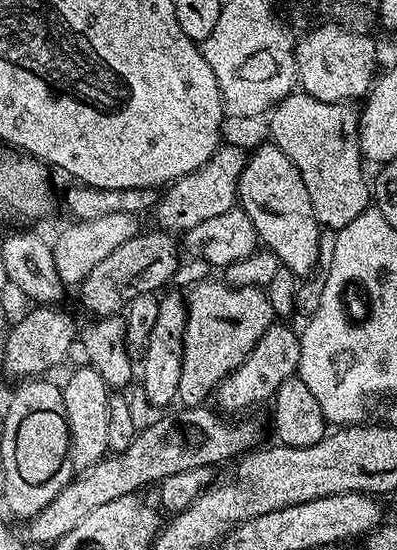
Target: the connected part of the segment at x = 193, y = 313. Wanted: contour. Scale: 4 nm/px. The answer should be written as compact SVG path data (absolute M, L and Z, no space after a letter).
M222 280L198 282L190 287L186 295L187 323L183 337L183 359L181 360L181 384L178 401L184 407L204 405L216 393L223 378L232 372L249 356L267 328L276 321L277 315L267 299L267 291L262 286L229 286Z

